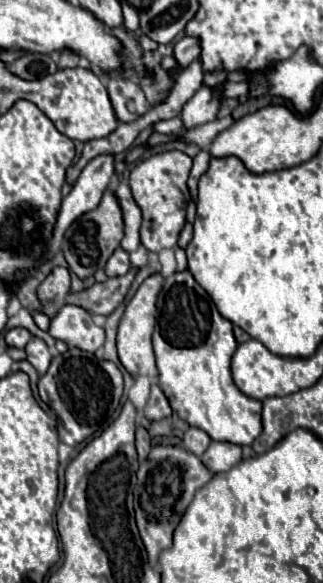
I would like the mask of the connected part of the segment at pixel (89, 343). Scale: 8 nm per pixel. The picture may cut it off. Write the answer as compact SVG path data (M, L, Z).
M73 304L59 308L59 312L51 318L49 334L57 340L67 342L69 346L87 352L95 352L105 342L103 328L93 324L91 314L85 308Z

